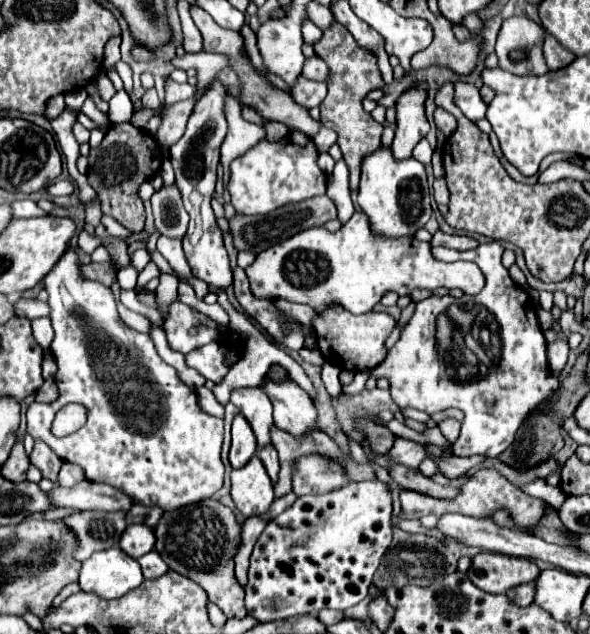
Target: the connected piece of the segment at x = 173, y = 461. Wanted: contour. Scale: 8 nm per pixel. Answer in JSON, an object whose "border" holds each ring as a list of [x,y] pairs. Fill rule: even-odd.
{"border":[[[72,247],[64,251],[54,269],[44,277],[44,287],[50,295],[50,319],[56,331],[52,353],[58,363],[56,383],[60,397],[50,405],[32,403],[28,407],[28,435],[44,441],[62,461],[80,465],[88,481],[112,485],[126,493],[136,505],[156,505],[162,511],[174,511],[212,497],[224,483],[224,463],[220,459],[222,419],[202,413],[194,389],[182,383],[176,369],[160,359],[152,339],[120,321],[110,287],[90,281],[80,273],[78,253]],[[68,403],[84,405],[88,421],[74,435],[58,439],[50,433],[50,425],[54,415]]]}

